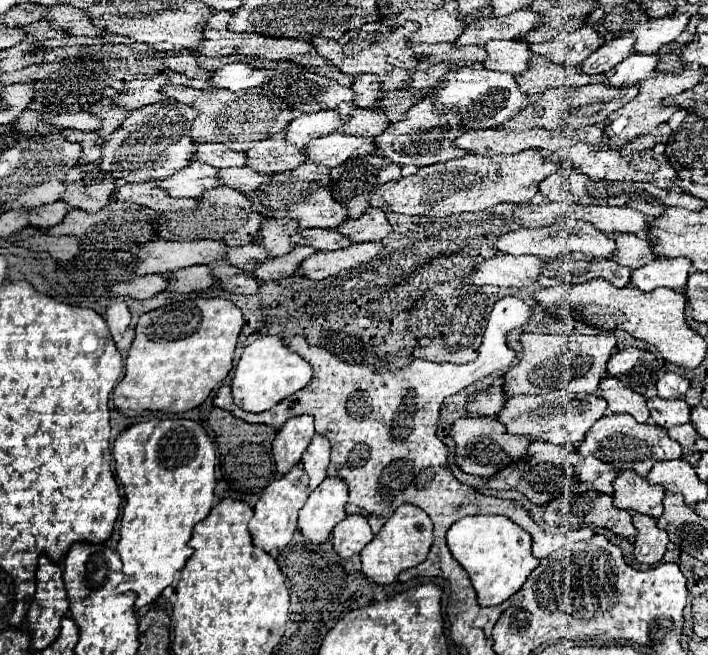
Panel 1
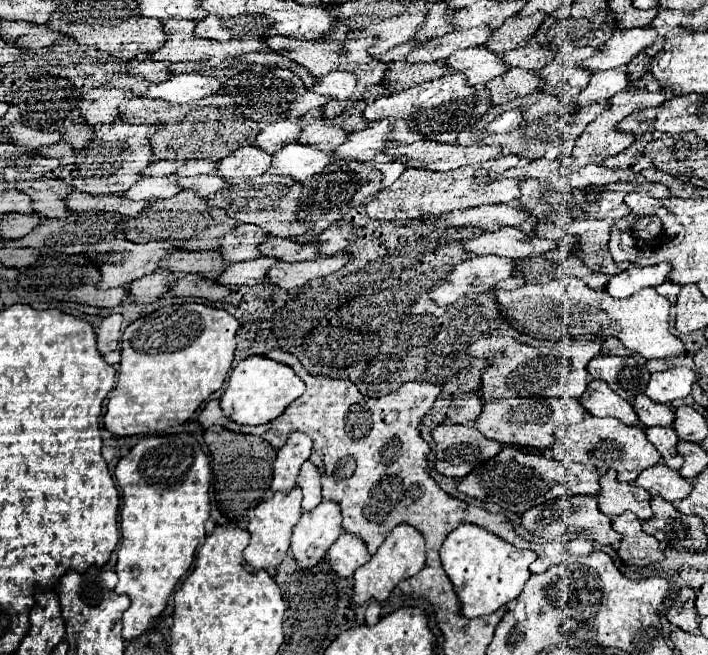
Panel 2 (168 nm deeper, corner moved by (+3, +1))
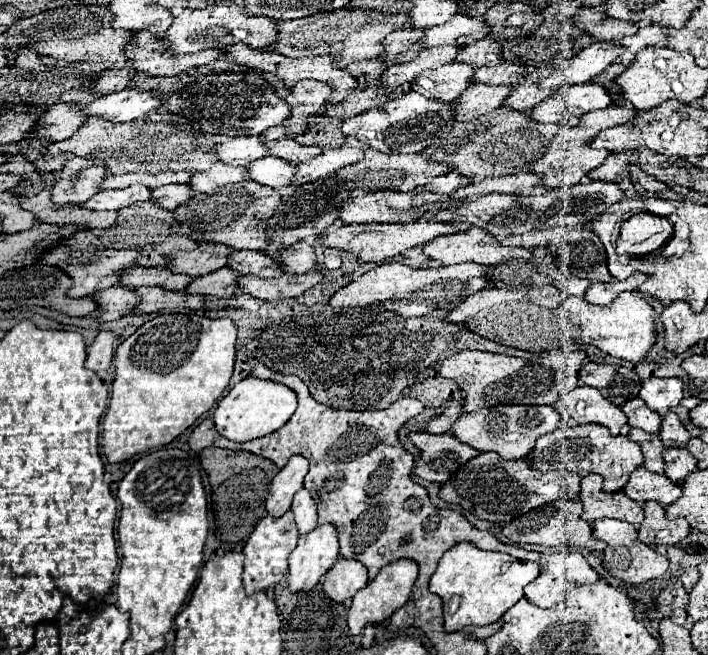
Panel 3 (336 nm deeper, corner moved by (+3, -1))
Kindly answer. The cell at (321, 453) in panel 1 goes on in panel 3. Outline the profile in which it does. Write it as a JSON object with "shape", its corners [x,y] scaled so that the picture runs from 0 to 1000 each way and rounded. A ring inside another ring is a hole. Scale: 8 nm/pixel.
{"shape":[[[431,744],[414,759],[411,780],[417,783],[417,798],[425,817],[436,814],[448,802],[448,765],[442,765],[439,750],[434,750]]]}

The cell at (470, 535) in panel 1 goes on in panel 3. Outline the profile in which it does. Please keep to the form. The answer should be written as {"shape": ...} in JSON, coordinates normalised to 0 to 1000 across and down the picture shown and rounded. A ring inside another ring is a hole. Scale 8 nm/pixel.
{"shape":[[[668,829],[640,832],[623,853],[620,866],[609,881],[606,899],[617,905],[629,927],[640,908],[651,908],[651,924],[645,936],[629,933],[629,963],[640,966],[660,954],[691,954],[699,951],[716,930],[722,930],[736,911],[744,890],[761,878],[761,863],[756,856],[722,856],[719,847],[705,841],[679,841]]]}

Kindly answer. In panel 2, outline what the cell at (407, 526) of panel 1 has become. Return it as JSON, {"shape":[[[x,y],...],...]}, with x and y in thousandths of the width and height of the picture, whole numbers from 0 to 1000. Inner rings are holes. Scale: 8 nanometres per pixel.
{"shape":[[[564,802],[555,808],[555,814],[544,823],[538,838],[524,850],[521,860],[516,860],[504,875],[499,878],[499,918],[504,924],[516,924],[521,918],[547,918],[552,902],[569,887],[583,878],[589,878],[600,863],[600,823],[589,808],[581,808],[581,802]]]}

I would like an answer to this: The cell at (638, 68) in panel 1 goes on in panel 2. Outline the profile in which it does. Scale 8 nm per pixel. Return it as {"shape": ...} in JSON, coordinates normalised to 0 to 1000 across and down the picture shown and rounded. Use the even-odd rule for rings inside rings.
{"shape":[[[863,105],[863,108],[835,111],[832,130],[812,151],[812,163],[826,163],[826,160],[835,160],[835,157],[857,154],[883,133],[886,133],[883,105]]]}

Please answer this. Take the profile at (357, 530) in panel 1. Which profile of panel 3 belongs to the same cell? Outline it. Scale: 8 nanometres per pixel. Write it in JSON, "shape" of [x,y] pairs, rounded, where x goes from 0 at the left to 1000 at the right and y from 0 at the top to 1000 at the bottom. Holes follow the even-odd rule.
{"shape":[[[479,847],[456,881],[456,899],[470,918],[484,921],[496,915],[510,896],[516,896],[518,884],[521,881],[513,860],[504,860],[504,853],[482,853]]]}

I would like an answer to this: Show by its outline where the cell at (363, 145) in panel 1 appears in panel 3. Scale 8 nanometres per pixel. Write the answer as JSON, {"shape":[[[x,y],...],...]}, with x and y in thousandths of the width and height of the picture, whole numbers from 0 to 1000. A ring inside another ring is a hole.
{"shape":[[[369,240],[360,249],[349,252],[352,258],[352,273],[363,276],[369,282],[380,282],[388,289],[400,289],[400,285],[411,285],[417,264],[419,264],[419,252],[411,246],[403,246],[397,240]]]}

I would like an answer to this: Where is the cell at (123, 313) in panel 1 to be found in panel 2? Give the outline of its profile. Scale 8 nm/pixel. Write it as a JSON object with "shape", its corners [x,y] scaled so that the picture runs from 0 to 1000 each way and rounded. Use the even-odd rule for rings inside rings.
{"shape":[[[154,481],[145,487],[145,493],[137,502],[137,533],[143,542],[151,542],[154,536],[168,533],[171,527],[171,481]]]}

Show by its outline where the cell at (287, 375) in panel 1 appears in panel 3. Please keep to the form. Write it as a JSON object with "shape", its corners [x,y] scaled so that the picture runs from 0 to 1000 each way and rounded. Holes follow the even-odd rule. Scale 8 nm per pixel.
{"shape":[[[346,576],[326,591],[326,597],[306,615],[301,643],[306,658],[329,673],[355,673],[369,664],[380,664],[400,652],[408,637],[417,631],[419,621],[419,600],[397,585],[386,585],[380,579]]]}

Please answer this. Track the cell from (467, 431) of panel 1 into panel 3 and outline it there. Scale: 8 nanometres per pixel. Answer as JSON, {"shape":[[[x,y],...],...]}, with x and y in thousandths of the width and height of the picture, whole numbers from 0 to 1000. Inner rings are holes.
{"shape":[[[592,658],[581,661],[578,670],[595,685],[595,707],[589,710],[586,725],[614,737],[629,737],[648,713],[677,692],[637,661],[606,664],[603,658]]]}

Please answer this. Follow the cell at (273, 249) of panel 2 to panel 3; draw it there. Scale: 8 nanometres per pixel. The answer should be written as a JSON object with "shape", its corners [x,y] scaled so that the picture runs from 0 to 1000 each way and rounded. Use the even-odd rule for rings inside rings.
{"shape":[[[329,383],[323,389],[326,411],[338,414],[340,420],[366,420],[366,423],[391,423],[397,414],[397,402],[380,392],[371,383]]]}

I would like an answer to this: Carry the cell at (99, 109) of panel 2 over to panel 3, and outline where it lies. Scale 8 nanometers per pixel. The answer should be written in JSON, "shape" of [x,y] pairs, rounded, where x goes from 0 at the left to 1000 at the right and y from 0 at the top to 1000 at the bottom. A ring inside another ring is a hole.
{"shape":[[[81,157],[52,185],[47,206],[69,215],[89,215],[103,206],[103,200],[120,188],[114,166],[106,157]]]}

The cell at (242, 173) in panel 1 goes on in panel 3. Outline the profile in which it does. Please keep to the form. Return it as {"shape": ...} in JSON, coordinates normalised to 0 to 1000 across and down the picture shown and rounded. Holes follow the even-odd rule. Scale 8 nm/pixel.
{"shape":[[[258,279],[258,282],[230,282],[230,285],[216,292],[216,307],[225,310],[227,316],[233,316],[233,319],[247,319],[256,310],[267,307],[273,298],[275,298],[275,292],[264,279]]]}

